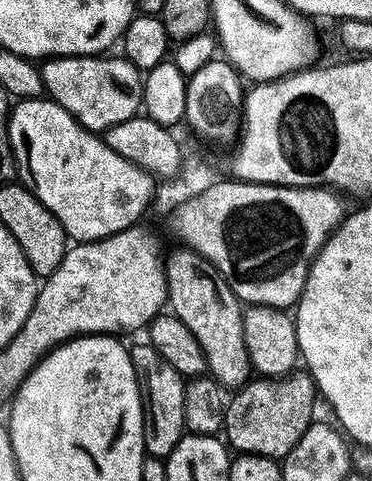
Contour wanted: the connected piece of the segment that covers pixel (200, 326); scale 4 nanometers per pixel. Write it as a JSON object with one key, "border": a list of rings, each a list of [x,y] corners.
{"border":[[[182,248],[166,259],[167,300],[170,313],[189,328],[195,345],[207,357],[210,377],[223,388],[242,388],[253,378],[249,350],[245,342],[244,303],[231,291],[231,285],[220,276],[213,264],[206,262],[190,248]]]}

